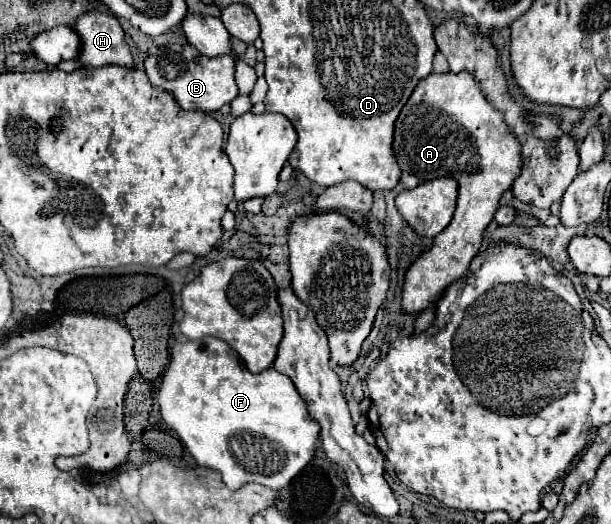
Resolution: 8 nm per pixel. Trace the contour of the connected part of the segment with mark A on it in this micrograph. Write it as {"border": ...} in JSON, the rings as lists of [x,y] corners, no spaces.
{"border":[[[431,72],[427,78],[423,78],[413,94],[409,96],[407,104],[403,106],[397,122],[395,122],[395,138],[393,138],[393,154],[397,158],[397,164],[403,172],[415,174],[421,180],[431,180],[439,176],[451,176],[459,182],[459,202],[457,210],[453,214],[453,220],[449,226],[433,238],[433,244],[429,250],[421,252],[417,260],[409,266],[403,280],[401,290],[401,310],[403,314],[409,314],[417,318],[423,310],[429,306],[435,306],[435,302],[441,298],[441,294],[457,282],[467,270],[475,254],[479,252],[483,232],[487,224],[493,220],[495,210],[499,208],[501,194],[511,188],[513,180],[517,178],[521,164],[519,164],[519,142],[513,140],[511,132],[507,130],[503,122],[503,114],[493,110],[489,102],[485,100],[481,88],[467,72],[447,72],[447,74],[435,74]]]}

